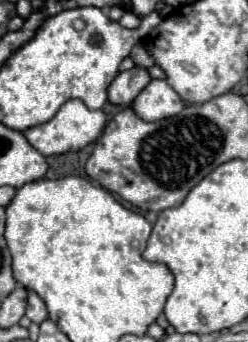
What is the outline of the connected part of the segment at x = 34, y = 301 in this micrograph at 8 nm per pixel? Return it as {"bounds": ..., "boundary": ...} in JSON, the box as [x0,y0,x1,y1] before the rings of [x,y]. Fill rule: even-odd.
{"bounds":[25,290,49,324],"boundary":[[[27,290],[27,294],[29,294],[29,298],[27,298],[27,312],[25,312],[25,316],[31,318],[33,322],[41,324],[43,320],[49,318],[47,306],[45,306],[45,302],[33,290]]]}

